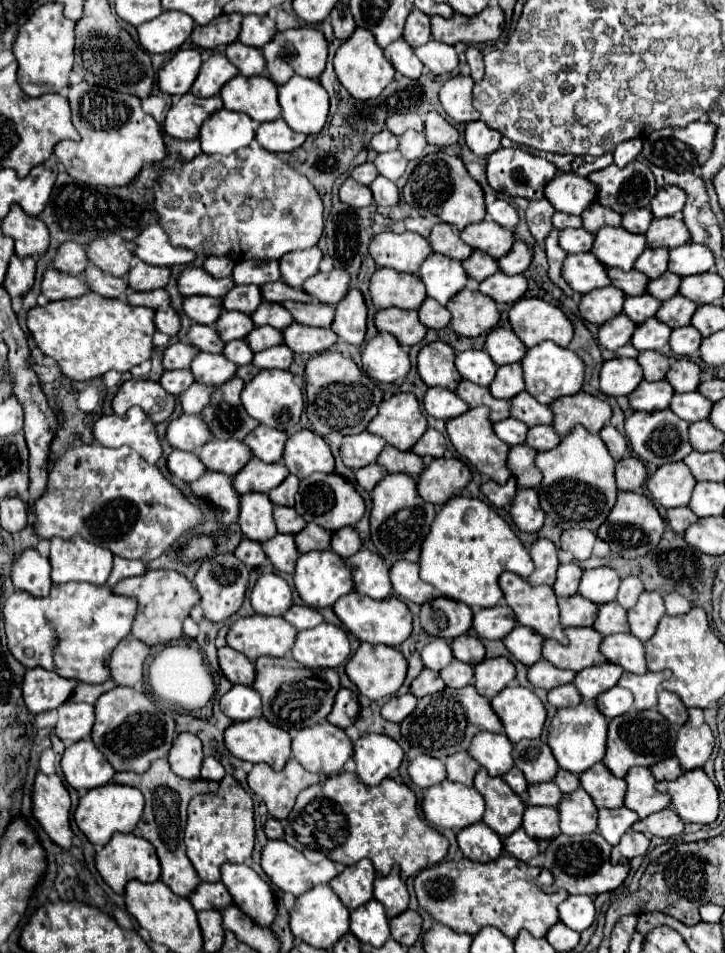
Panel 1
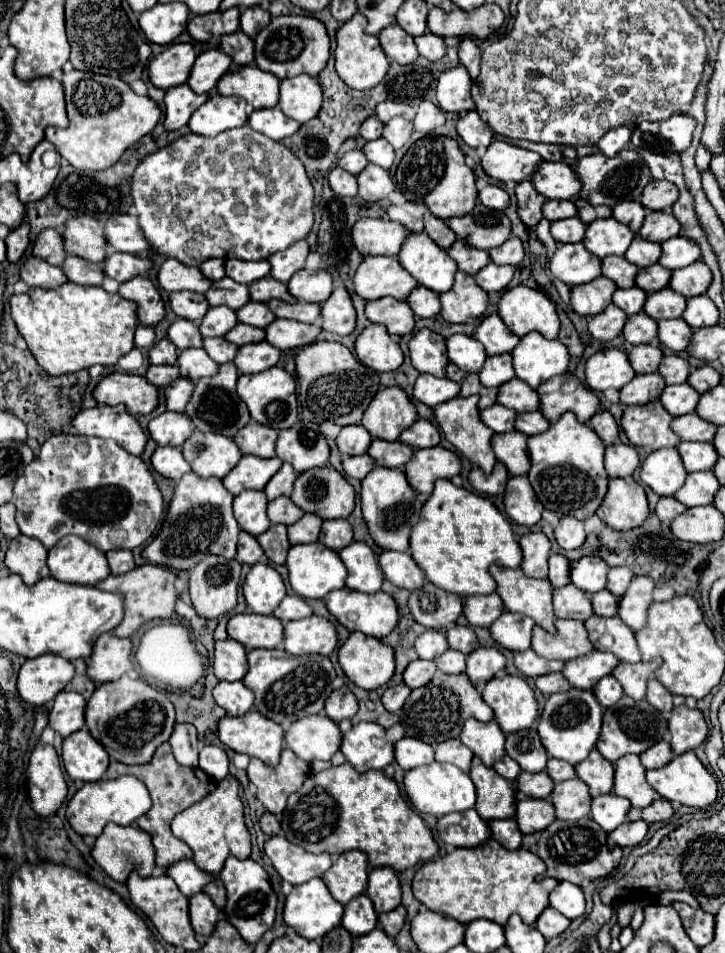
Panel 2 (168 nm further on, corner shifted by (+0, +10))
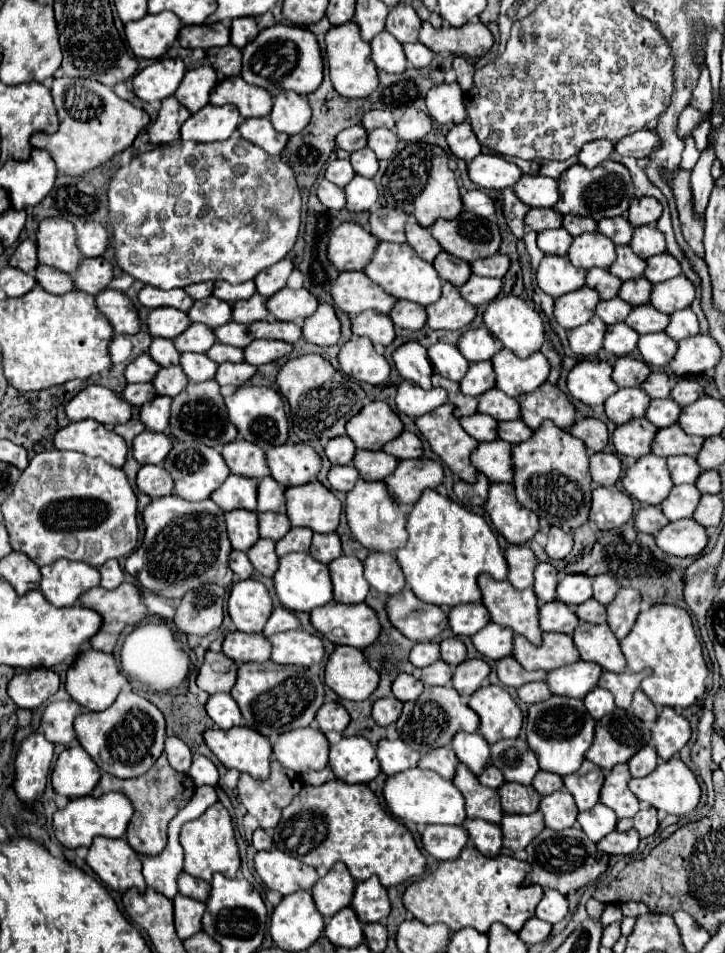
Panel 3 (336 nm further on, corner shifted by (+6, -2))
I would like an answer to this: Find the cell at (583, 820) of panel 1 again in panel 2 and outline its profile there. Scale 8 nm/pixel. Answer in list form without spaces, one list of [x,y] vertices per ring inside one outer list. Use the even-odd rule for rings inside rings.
[[[579,778],[559,782],[553,788],[551,802],[555,804],[557,818],[567,822],[581,820],[583,816],[589,816],[589,806],[591,806],[589,786]]]

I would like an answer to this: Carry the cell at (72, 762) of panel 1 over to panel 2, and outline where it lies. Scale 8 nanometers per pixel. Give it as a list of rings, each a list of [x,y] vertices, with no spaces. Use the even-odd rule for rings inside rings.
[[[81,728],[79,732],[67,736],[63,740],[63,766],[71,780],[81,782],[95,782],[101,780],[107,766],[109,766],[109,754],[91,734]]]

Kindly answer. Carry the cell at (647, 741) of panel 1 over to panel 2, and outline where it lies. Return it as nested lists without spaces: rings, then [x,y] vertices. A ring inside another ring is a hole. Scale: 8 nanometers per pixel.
[[[623,696],[615,706],[611,706],[611,708],[605,710],[605,716],[603,716],[603,732],[601,732],[597,750],[609,762],[617,762],[625,754],[643,754],[655,742],[665,740],[667,734],[669,734],[667,720],[663,718],[663,714],[659,710],[655,710],[647,700],[635,702],[633,698]]]

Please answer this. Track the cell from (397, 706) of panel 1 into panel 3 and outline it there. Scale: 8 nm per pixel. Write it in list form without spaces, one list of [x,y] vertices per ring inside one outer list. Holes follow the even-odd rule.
[[[387,696],[387,698],[381,698],[373,704],[373,720],[379,724],[379,726],[389,726],[393,722],[397,722],[399,714],[401,714],[401,708],[403,704],[393,698],[393,696]]]

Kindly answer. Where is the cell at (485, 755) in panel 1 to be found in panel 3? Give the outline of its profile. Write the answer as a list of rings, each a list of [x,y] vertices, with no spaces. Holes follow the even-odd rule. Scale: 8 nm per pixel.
[[[457,732],[451,740],[451,748],[461,764],[465,764],[475,776],[491,764],[489,744],[481,738],[479,732]]]

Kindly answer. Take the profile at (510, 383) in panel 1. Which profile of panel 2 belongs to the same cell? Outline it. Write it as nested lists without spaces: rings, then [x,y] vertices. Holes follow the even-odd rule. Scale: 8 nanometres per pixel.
[[[501,354],[501,356],[489,356],[487,362],[483,364],[483,370],[479,372],[479,378],[483,382],[483,386],[491,388],[491,386],[503,386],[505,382],[515,378],[515,370],[513,370],[513,358],[511,354]]]

